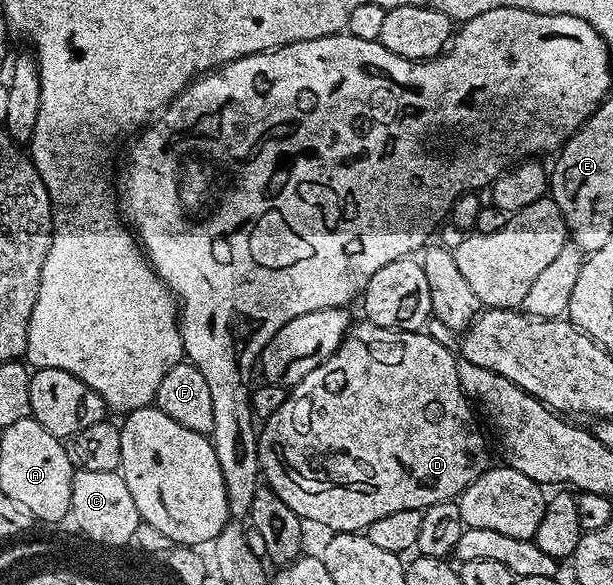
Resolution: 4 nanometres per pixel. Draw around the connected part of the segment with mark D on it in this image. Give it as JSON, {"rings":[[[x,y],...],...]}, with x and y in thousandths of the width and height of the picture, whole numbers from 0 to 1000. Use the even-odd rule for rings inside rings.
{"rings":[[[586,547],[568,564],[566,576],[553,590],[550,602],[517,622],[517,629],[511,629],[511,636],[499,639],[485,658],[473,662],[463,689],[445,704],[442,715],[427,723],[419,742],[426,817],[447,844],[458,848],[458,855],[465,855],[471,868],[478,868],[486,885],[502,894],[515,892],[520,899],[535,899],[535,908],[555,913],[592,909],[602,896],[608,896],[608,889],[622,889],[622,882],[662,872],[692,874],[715,858],[747,853],[767,824],[778,821],[778,814],[798,802],[794,756],[781,737],[775,708],[778,709],[778,701],[770,682],[759,677],[752,650],[746,650],[744,607],[736,607],[713,579],[701,578],[697,568],[622,561],[607,550]]]}

